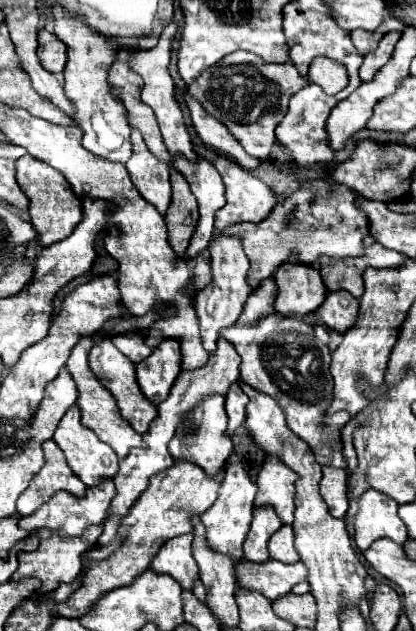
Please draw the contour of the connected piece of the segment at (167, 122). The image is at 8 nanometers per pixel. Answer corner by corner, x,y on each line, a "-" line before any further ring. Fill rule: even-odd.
169,24
161,36
159,36
159,42
157,46
149,48
149,50
133,50
133,48
127,48
127,62
129,66
143,76
145,80
145,86
143,86
143,92
141,92
141,100
153,108
155,116
157,116
157,122
159,122
159,128
161,128
161,134
163,134
163,142
167,144
171,156
185,156
187,160
195,162
197,160
197,154
193,150
193,144
191,144
191,136
187,132
187,126
185,126
185,120
183,120
183,112
181,112
181,106
179,102
175,100
175,82
169,74
169,60
171,60
171,42
175,38
175,32
177,32
177,24

